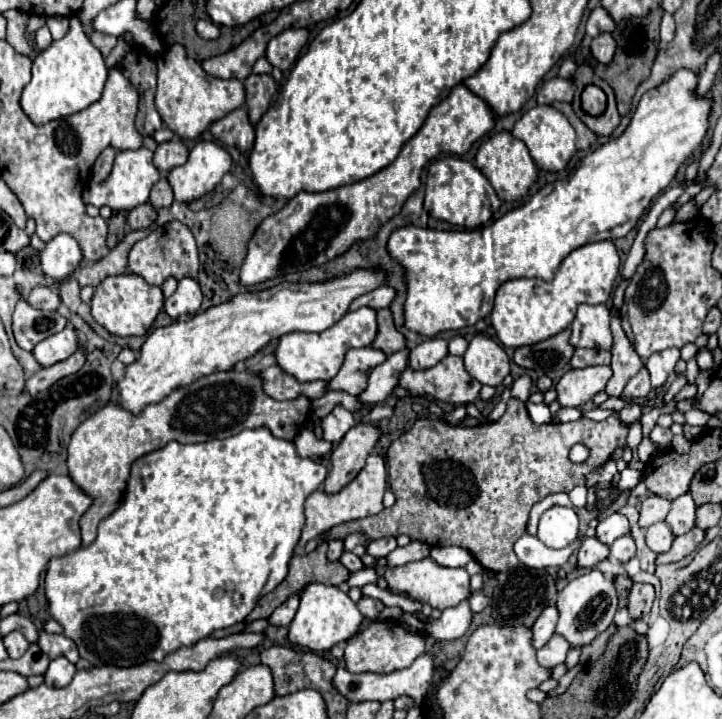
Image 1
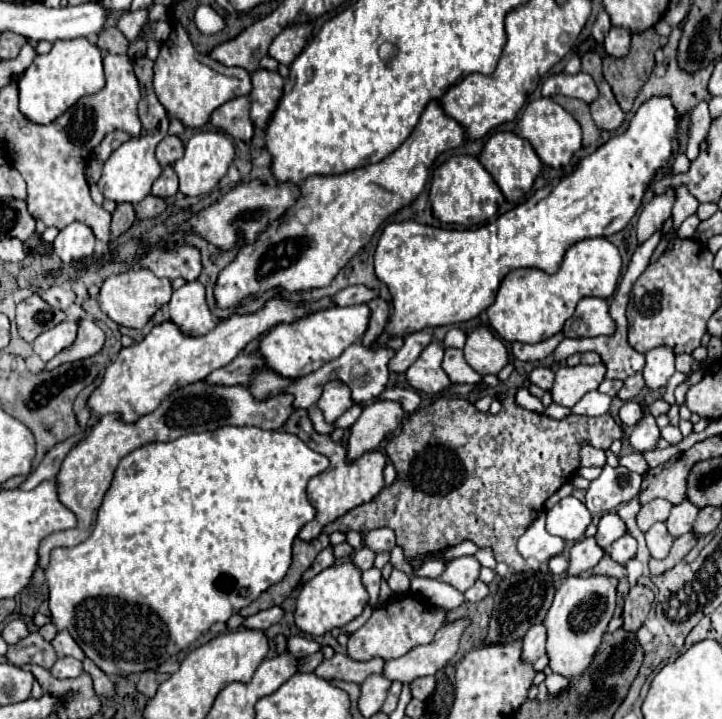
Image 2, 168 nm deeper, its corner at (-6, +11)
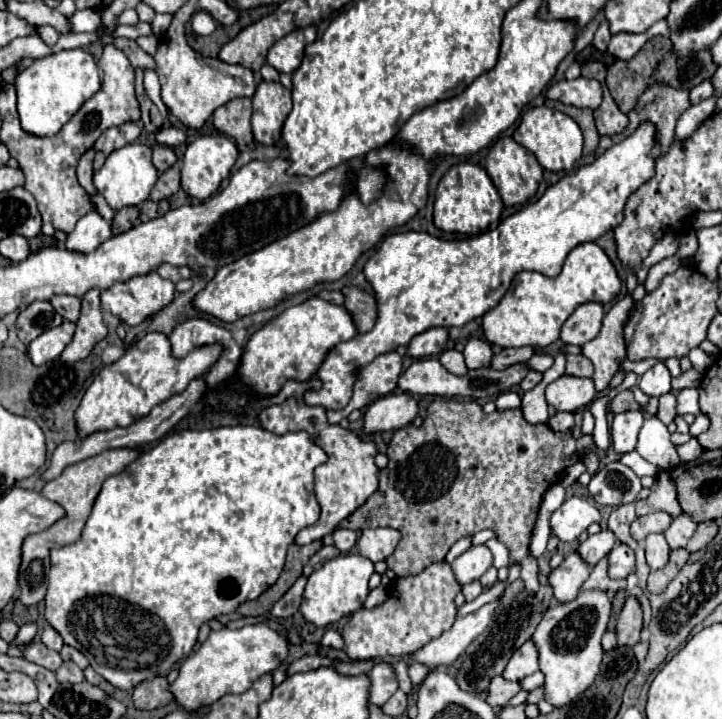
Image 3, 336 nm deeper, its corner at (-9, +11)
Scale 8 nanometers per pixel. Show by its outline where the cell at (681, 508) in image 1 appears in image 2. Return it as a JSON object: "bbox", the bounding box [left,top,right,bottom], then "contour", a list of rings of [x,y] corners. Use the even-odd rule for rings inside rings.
{"bbox":[665,499,699,537],"contour":[[[683,499],[681,503],[673,505],[671,515],[669,515],[669,519],[665,521],[669,533],[671,533],[673,537],[679,537],[679,535],[683,535],[683,533],[689,533],[689,531],[693,529],[697,511],[699,511],[699,509],[697,509],[689,499]]]}

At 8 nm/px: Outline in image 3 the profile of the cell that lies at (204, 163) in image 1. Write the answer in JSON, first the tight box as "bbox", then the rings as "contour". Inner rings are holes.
{"bbox":[182,133,238,201],"contour":[[[222,133],[198,137],[186,147],[186,153],[182,157],[182,189],[200,201],[208,199],[218,191],[220,183],[230,175],[230,169],[236,163],[236,159],[238,159],[238,149],[230,137]]]}

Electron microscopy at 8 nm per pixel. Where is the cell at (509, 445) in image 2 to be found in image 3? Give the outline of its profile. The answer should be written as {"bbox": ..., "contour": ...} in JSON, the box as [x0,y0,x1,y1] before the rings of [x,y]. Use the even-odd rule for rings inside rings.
{"bbox":[340,399,592,593],"contour":[[[436,399],[430,403],[428,411],[426,411],[426,417],[424,417],[424,423],[422,427],[414,427],[414,425],[408,425],[408,427],[402,427],[398,429],[394,435],[392,435],[392,445],[388,445],[388,465],[386,469],[380,469],[380,475],[378,475],[378,489],[374,495],[368,497],[368,501],[356,509],[346,521],[340,523],[340,527],[344,529],[352,529],[352,531],[358,531],[358,529],[376,529],[376,527],[392,527],[392,529],[398,529],[402,533],[402,539],[400,543],[396,545],[396,551],[392,553],[392,557],[386,561],[388,569],[392,569],[396,573],[396,577],[406,577],[410,573],[420,573],[422,569],[426,569],[426,565],[434,563],[434,561],[442,561],[448,553],[448,549],[464,535],[474,535],[482,529],[494,529],[498,539],[510,549],[510,561],[512,563],[522,563],[522,579],[526,583],[526,591],[528,593],[536,593],[538,591],[538,565],[536,565],[536,559],[528,557],[528,545],[530,545],[530,535],[532,535],[532,529],[534,529],[534,521],[536,521],[536,515],[538,515],[538,507],[540,507],[540,501],[542,501],[542,495],[546,493],[546,489],[556,483],[560,477],[562,477],[562,471],[576,463],[578,461],[578,455],[592,447],[592,437],[582,437],[580,441],[572,439],[570,431],[568,433],[554,433],[552,429],[548,429],[546,425],[528,425],[524,419],[522,419],[522,411],[520,409],[508,409],[508,411],[494,411],[490,415],[486,415],[482,411],[482,407],[476,403],[476,401],[464,401],[462,399]]]}

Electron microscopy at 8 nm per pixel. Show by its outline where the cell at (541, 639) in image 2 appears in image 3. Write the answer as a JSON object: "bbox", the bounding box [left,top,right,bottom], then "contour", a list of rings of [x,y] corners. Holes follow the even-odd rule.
{"bbox":[502,641,538,681],"contour":[[[526,641],[508,661],[506,669],[502,671],[502,677],[506,681],[520,681],[532,673],[538,671],[538,651],[532,641]]]}

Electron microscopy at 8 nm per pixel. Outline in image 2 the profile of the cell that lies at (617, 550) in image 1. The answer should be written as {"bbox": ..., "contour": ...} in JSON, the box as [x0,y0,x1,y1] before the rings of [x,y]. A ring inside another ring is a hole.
{"bbox":[609,533,637,563],"contour":[[[625,533],[623,537],[619,537],[617,541],[613,541],[611,543],[611,547],[609,547],[609,555],[617,561],[617,563],[627,563],[631,557],[635,557],[635,553],[637,553],[637,541],[635,541],[635,537],[631,537],[629,533]]]}

